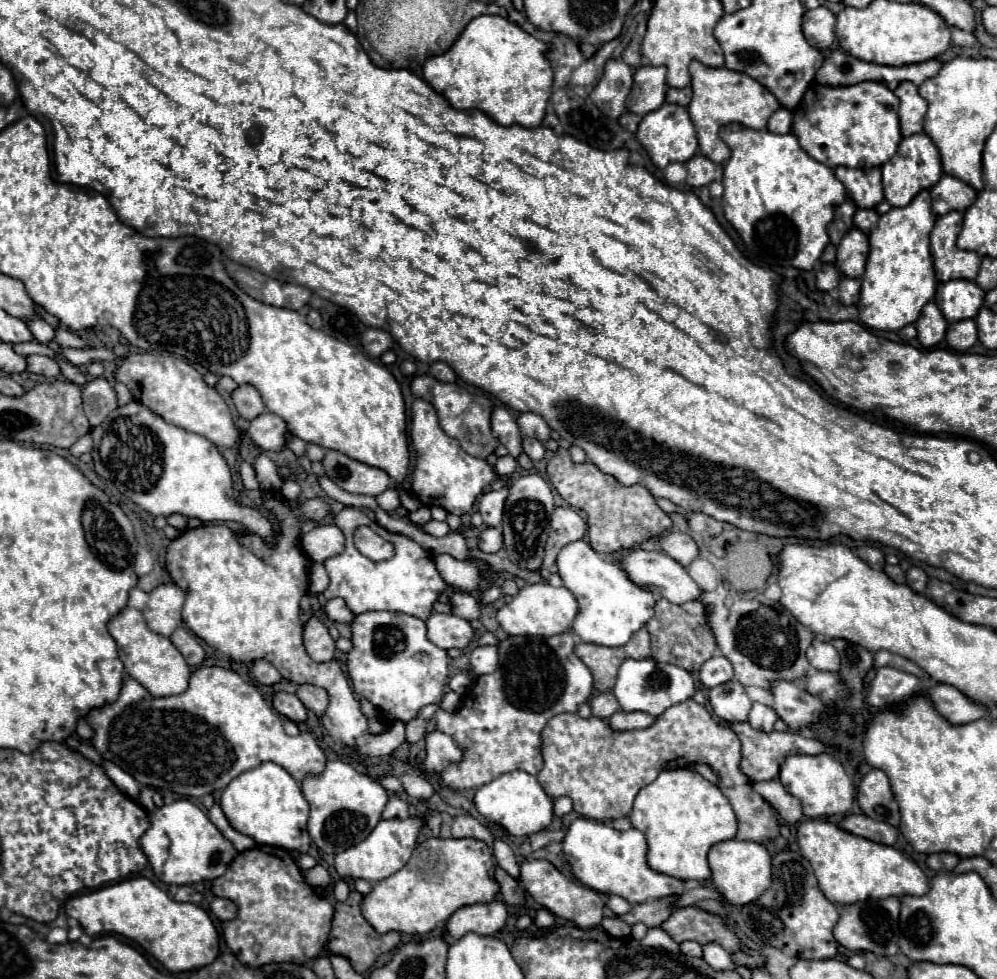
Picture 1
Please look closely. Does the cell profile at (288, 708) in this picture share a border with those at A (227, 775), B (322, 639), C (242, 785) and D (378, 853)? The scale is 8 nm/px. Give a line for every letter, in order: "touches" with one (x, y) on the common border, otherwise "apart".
A: touches (276, 710)
B: apart
C: apart
D: apart

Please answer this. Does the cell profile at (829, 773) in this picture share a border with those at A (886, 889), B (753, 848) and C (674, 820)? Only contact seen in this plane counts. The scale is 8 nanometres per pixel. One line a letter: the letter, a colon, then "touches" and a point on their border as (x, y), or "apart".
A: touches (819, 817)
B: apart
C: apart

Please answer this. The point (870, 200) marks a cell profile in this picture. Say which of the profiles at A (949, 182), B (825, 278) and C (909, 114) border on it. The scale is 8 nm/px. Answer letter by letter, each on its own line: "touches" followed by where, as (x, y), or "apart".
A: apart
B: apart
C: apart

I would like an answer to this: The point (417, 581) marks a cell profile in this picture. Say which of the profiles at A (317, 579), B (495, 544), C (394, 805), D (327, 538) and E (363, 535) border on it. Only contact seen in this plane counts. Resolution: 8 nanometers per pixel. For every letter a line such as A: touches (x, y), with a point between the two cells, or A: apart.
A: touches (328, 578)
B: apart
C: apart
D: touches (344, 542)
E: touches (379, 536)

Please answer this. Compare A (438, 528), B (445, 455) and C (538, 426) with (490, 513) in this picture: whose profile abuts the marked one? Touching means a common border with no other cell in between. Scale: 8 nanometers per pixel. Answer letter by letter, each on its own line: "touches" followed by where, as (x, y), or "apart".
A: apart
B: touches (478, 499)
C: apart

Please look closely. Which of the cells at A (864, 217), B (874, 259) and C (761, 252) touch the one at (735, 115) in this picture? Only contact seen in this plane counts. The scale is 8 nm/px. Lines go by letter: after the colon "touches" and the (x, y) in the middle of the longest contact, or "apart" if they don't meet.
A: apart
B: apart
C: touches (727, 144)

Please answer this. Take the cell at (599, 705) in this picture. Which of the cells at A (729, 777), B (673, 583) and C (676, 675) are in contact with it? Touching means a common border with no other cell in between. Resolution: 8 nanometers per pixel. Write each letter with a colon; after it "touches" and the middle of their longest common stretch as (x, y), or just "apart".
A: touches (600, 718)
B: apart
C: touches (616, 699)

